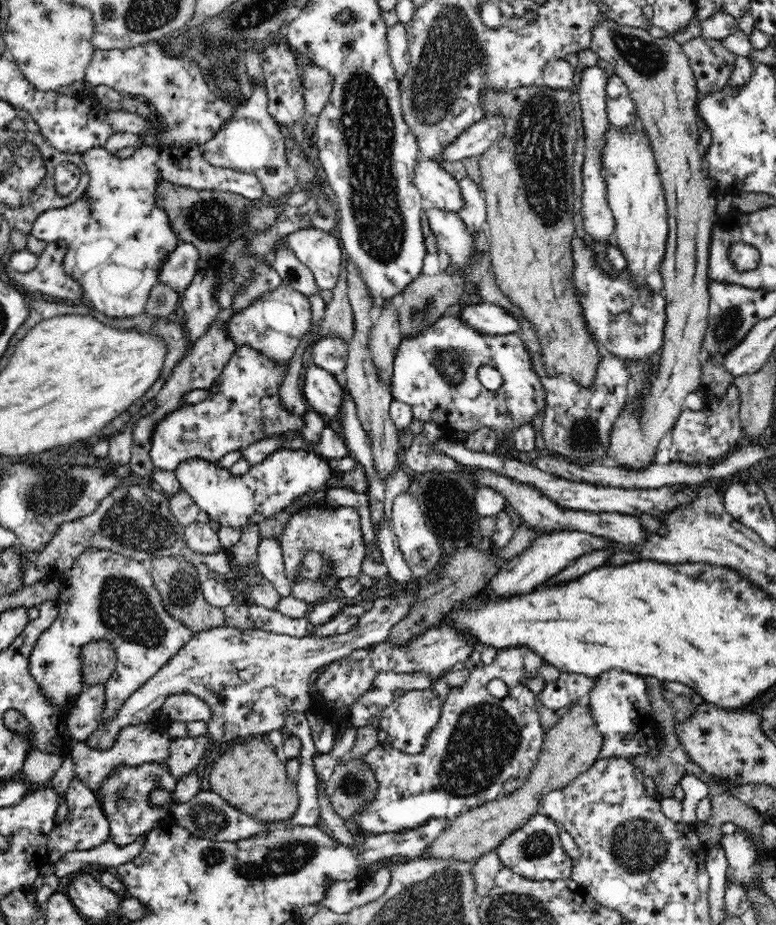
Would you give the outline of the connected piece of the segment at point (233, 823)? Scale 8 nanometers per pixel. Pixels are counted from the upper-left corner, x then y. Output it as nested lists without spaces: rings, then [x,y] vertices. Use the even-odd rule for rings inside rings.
[[[211,790],[198,792],[196,796],[192,796],[184,804],[172,803],[169,814],[174,816],[177,823],[187,828],[194,836],[213,840],[214,842],[246,840],[247,837],[255,836],[256,833],[268,832],[268,826],[274,825],[275,827],[278,824],[265,823],[240,812]]]

